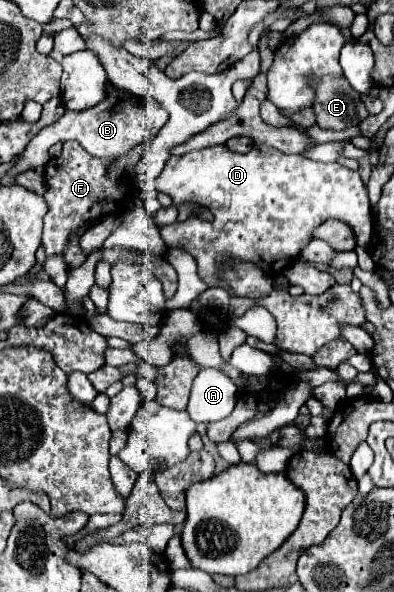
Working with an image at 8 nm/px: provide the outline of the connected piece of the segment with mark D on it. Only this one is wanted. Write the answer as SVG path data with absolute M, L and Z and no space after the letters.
M255 145L247 155L229 151L227 147L205 147L199 151L185 153L181 157L169 157L155 185L161 193L167 193L173 199L173 205L193 203L211 209L215 217L213 221L205 221L197 215L191 215L183 223L177 221L161 229L161 237L169 249L173 247L183 249L197 259L199 275L211 287L221 285L221 279L217 277L217 269L219 263L227 259L251 261L259 265L265 273L271 273L273 269L273 273L279 275L285 267L289 267L297 259L299 251L311 241L311 231L327 219L339 219L345 221L349 227L353 227L357 247L367 247L371 241L371 229L373 229L371 207L369 207L365 183L361 181L359 173L349 171L339 163L315 163L305 157L285 155L267 145L259 145L259 147Z

